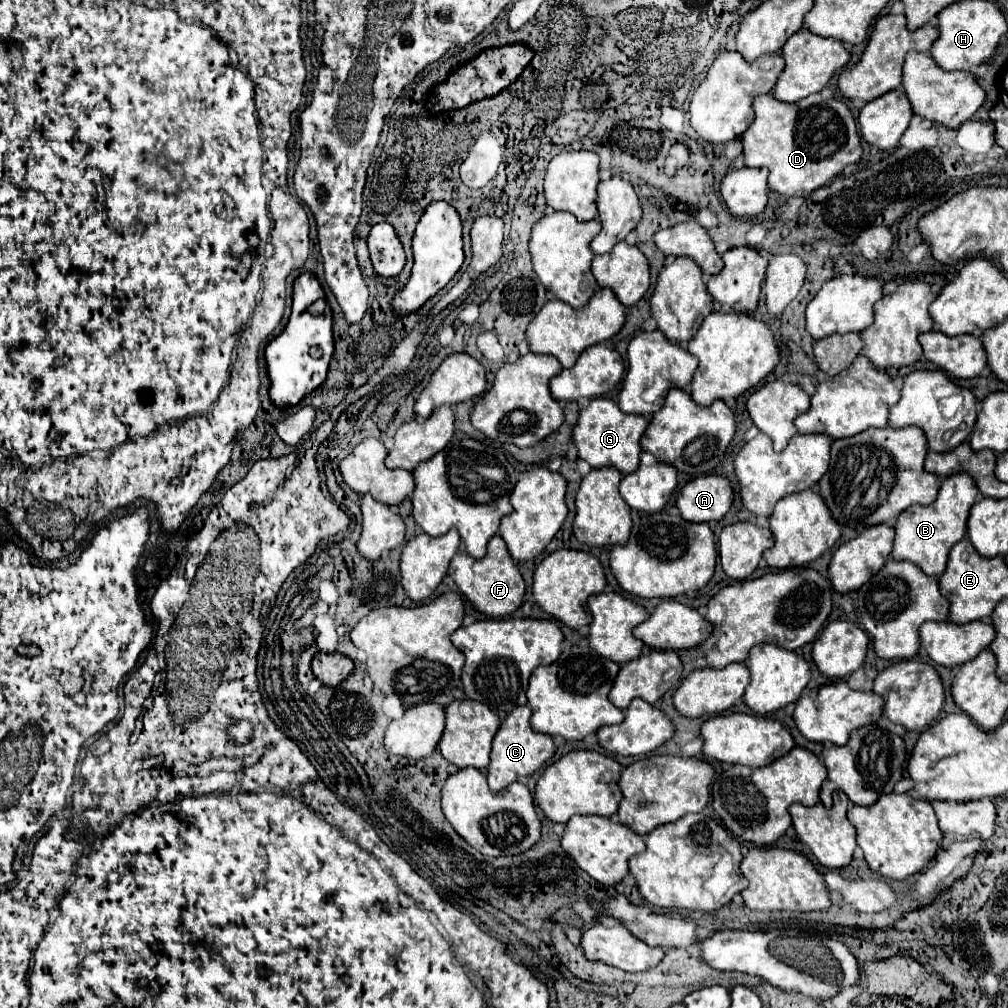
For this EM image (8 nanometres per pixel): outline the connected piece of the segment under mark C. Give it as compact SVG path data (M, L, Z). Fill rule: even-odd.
M527 705L515 707L505 717L505 721L501 723L497 735L493 737L491 763L487 767L487 781L489 781L491 791L495 791L495 793L501 791L501 789L505 789L513 781L519 781L521 777L529 777L531 773L535 773L537 769L541 769L553 757L553 753L555 753L553 739L549 735L531 731L529 717L531 717L531 709Z

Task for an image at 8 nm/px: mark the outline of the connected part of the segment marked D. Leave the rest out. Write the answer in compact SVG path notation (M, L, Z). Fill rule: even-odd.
M815 93L795 103L783 103L771 95L753 99L755 119L741 135L745 167L767 167L769 189L785 197L809 197L811 191L829 183L843 167L861 157L857 123L845 103Z

